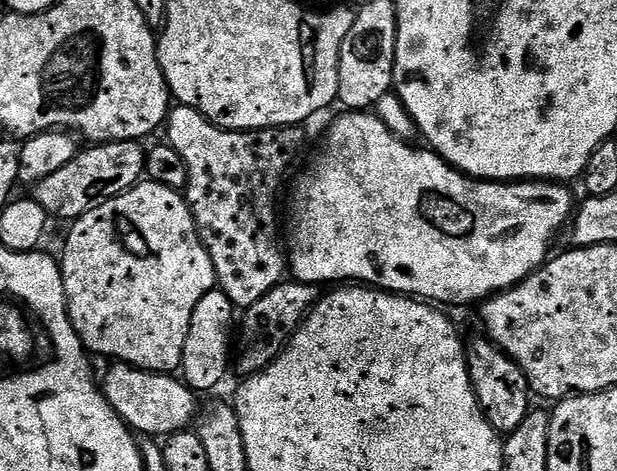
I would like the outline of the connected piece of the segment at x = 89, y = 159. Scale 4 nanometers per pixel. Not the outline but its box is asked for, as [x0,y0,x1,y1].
[34,142,146,221]

